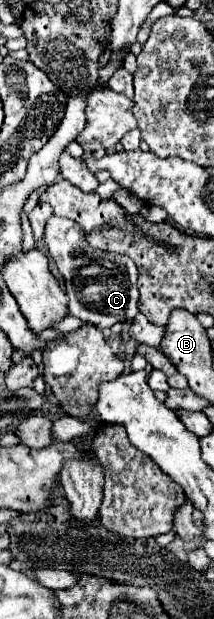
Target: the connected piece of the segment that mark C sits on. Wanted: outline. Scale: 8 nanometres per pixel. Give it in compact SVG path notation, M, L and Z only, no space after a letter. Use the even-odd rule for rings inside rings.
M55 215L45 225L45 243L51 259L57 263L57 269L65 279L69 313L73 317L85 323L93 323L99 329L109 329L111 325L129 321L139 313L137 267L129 257L93 249L85 239L83 229L75 221Z

